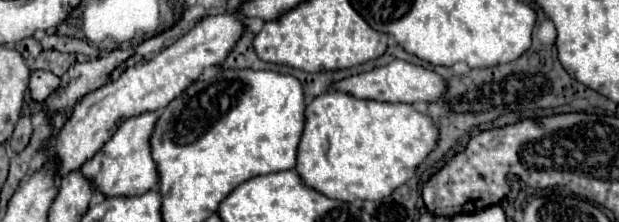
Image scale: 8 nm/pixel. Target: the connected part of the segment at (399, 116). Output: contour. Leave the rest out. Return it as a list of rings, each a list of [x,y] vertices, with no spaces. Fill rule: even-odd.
[[[330,90],[316,96],[306,106],[306,122],[302,140],[298,144],[296,172],[302,178],[302,184],[314,188],[316,192],[342,202],[352,200],[382,200],[392,194],[394,188],[404,184],[414,176],[418,164],[430,154],[436,146],[438,130],[432,120],[416,112],[410,104],[386,104],[376,100],[358,100],[346,92]]]

